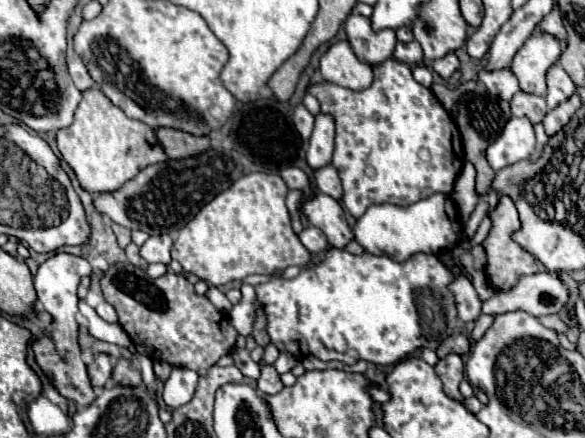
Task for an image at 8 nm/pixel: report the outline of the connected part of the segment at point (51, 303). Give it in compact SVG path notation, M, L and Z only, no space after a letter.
M56 253L54 257L46 259L40 267L38 273L34 275L34 287L38 293L38 301L46 307L46 311L52 315L52 323L44 329L44 335L32 343L34 355L42 371L52 375L52 381L56 389L70 401L78 403L80 407L88 407L94 399L96 393L90 385L86 365L82 363L80 347L78 347L78 325L76 325L76 313L78 313L78 297L76 297L76 287L84 275L90 275L92 269L84 257L76 257L70 253Z

